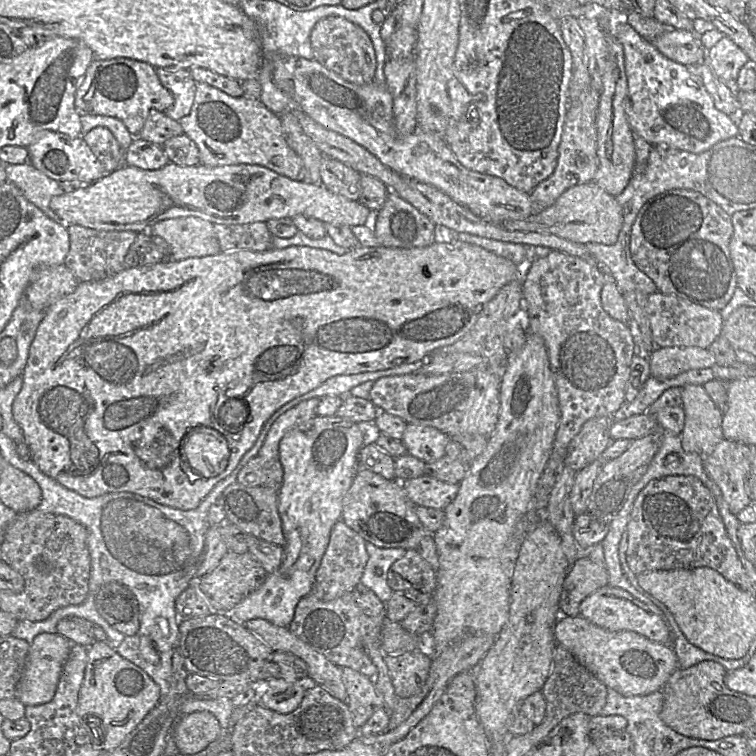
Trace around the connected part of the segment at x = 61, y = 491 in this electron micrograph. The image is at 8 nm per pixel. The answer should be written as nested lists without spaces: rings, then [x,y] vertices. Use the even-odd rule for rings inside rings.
[[[20,457],[20,463],[16,468],[32,477],[42,490],[42,501],[35,510],[68,516],[86,528],[91,571],[89,593],[81,604],[62,607],[43,621],[19,621],[11,635],[31,644],[35,636],[40,633],[57,633],[57,623],[62,619],[84,618],[96,623],[103,629],[107,636],[107,642],[115,648],[118,654],[148,674],[159,686],[161,696],[190,694],[188,688],[186,688],[185,679],[175,679],[173,674],[172,654],[178,648],[180,622],[175,608],[175,601],[191,585],[202,562],[206,532],[211,525],[208,521],[208,511],[211,504],[222,496],[227,486],[236,482],[237,475],[242,468],[237,468],[236,466],[233,472],[217,483],[201,503],[192,510],[181,510],[162,505],[150,498],[130,492],[107,493],[98,497],[87,498],[64,487],[55,479],[44,474],[33,461],[27,461]],[[108,582],[119,582],[127,586],[139,603],[141,610],[140,626],[138,632],[133,636],[127,637],[113,629],[95,607],[95,595],[98,589]]]

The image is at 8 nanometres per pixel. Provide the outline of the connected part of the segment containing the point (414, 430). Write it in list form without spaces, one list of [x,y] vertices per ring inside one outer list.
[[[407,424],[401,438],[406,453],[425,463],[444,456],[449,440],[450,436],[434,427],[415,424]]]

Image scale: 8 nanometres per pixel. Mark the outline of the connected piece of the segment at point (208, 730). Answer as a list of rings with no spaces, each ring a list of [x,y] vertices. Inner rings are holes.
[[[197,711],[179,717],[174,739],[180,754],[193,755],[206,749],[223,735],[216,717],[208,711]]]

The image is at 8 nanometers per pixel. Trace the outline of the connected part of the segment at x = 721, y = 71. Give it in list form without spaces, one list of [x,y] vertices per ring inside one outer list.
[[[724,37],[706,52],[705,62],[720,80],[734,88],[739,71],[750,61],[741,48]]]

